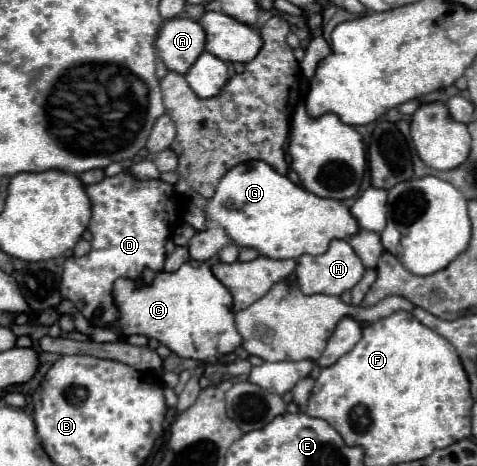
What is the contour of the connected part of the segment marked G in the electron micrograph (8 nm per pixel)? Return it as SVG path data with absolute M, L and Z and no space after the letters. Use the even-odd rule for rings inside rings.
M254 160L248 164L238 164L230 172L226 172L224 180L220 180L216 192L212 198L204 200L202 196L192 198L196 206L200 206L206 212L206 224L210 228L224 228L228 238L240 246L240 248L256 248L262 256L268 258L300 258L302 254L320 254L328 250L328 244L334 238L348 238L358 232L358 222L350 214L348 206L344 206L338 200L318 198L316 194L296 186L286 176L278 174L274 168L270 168L266 162Z

